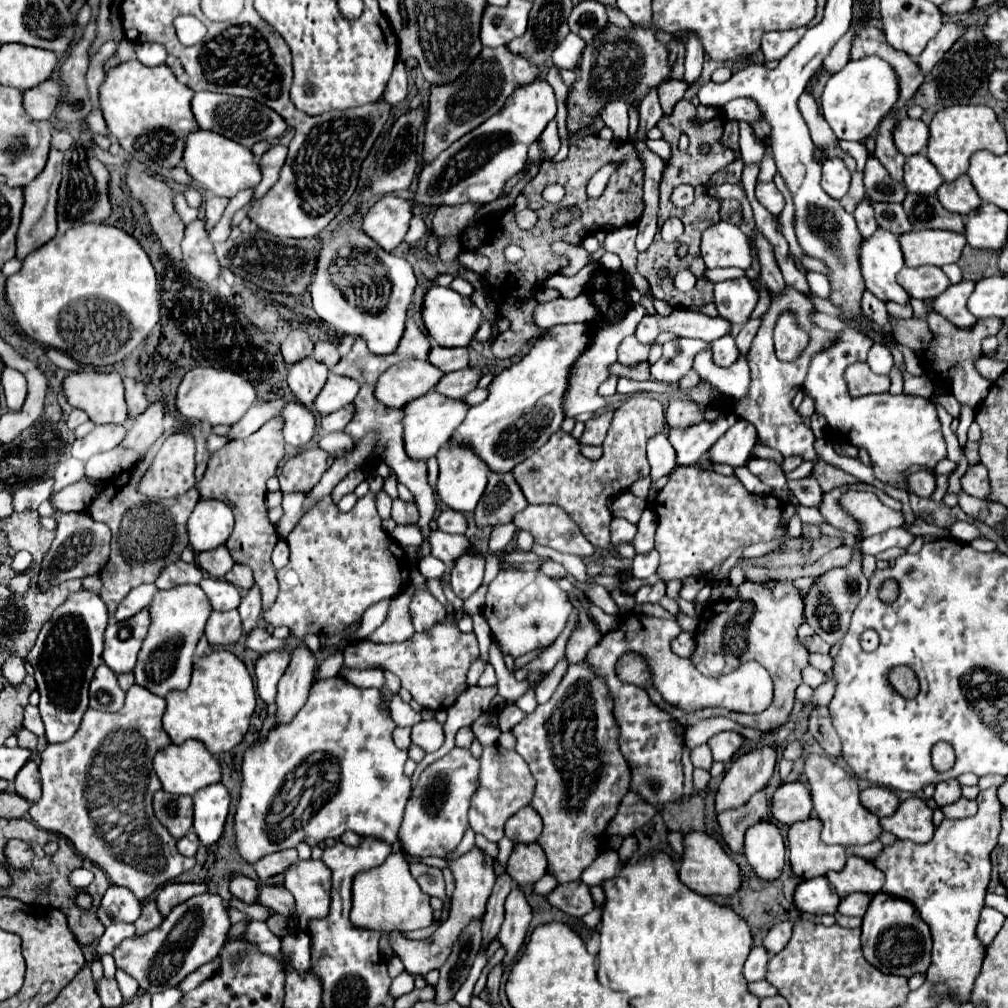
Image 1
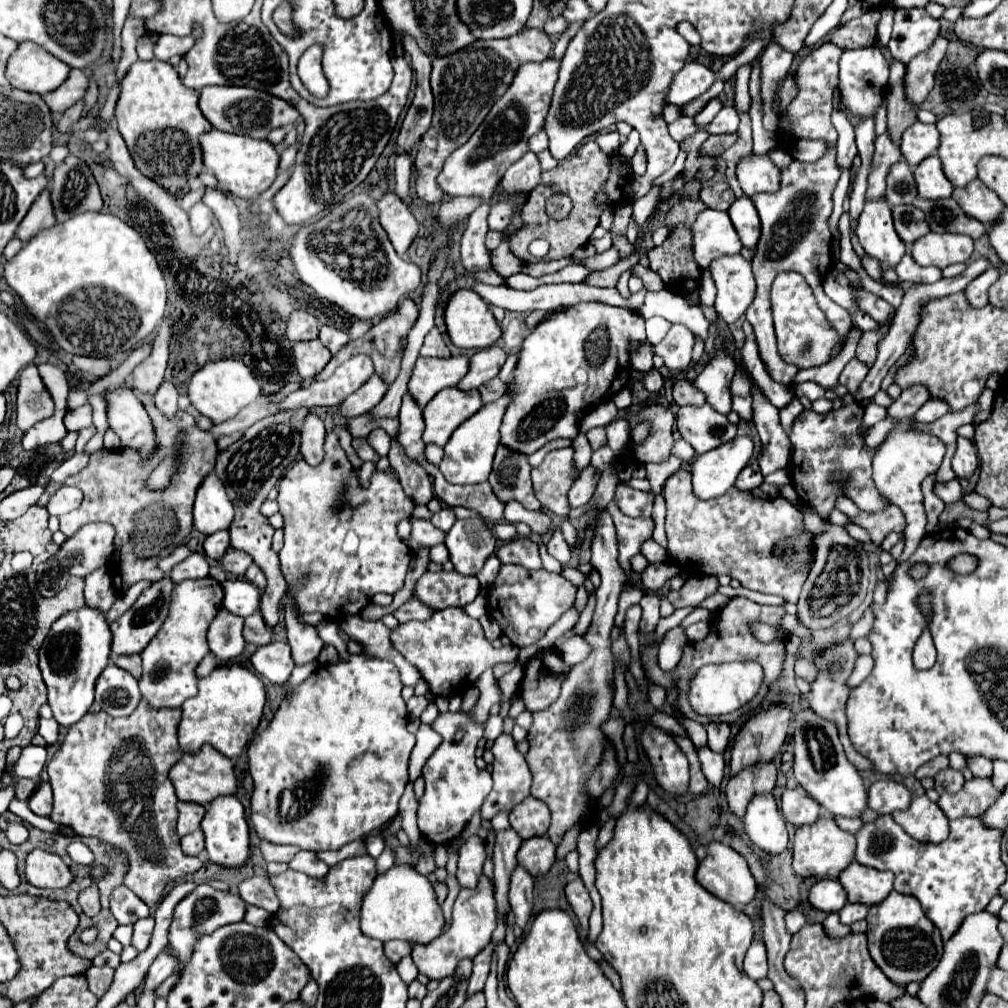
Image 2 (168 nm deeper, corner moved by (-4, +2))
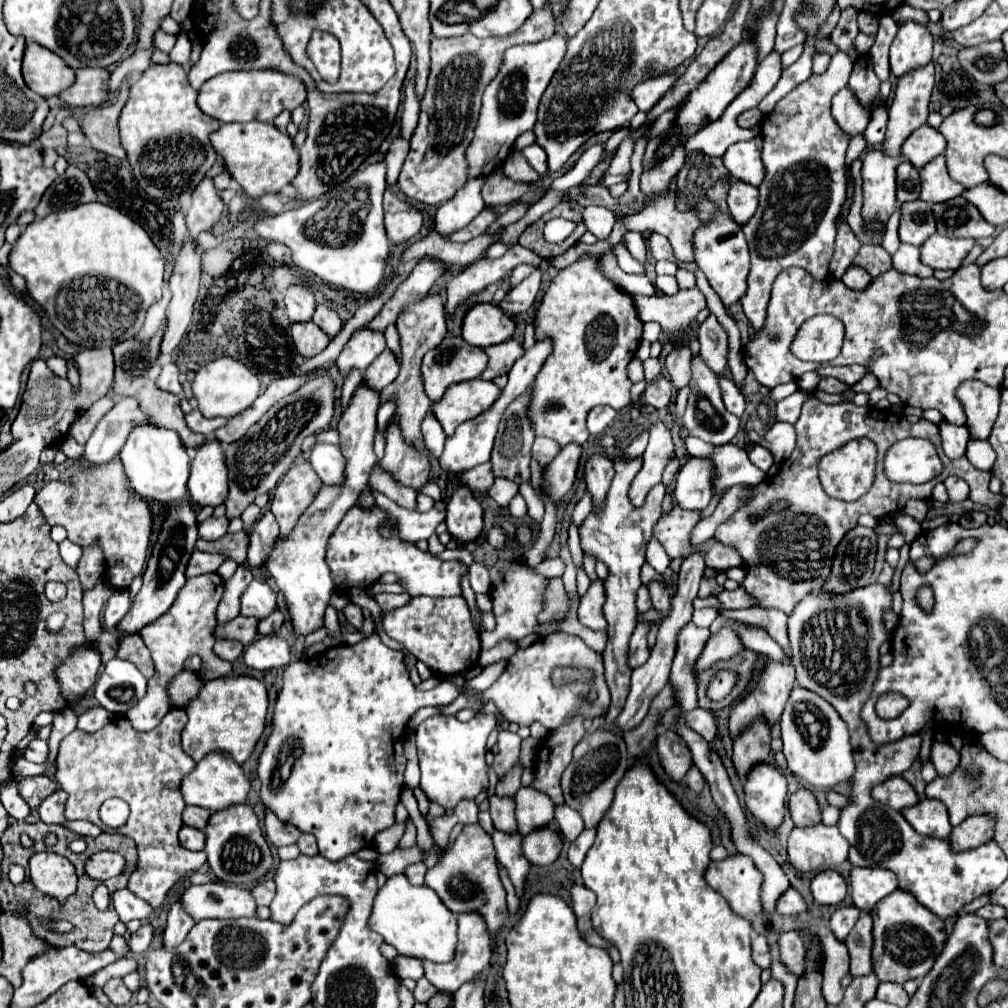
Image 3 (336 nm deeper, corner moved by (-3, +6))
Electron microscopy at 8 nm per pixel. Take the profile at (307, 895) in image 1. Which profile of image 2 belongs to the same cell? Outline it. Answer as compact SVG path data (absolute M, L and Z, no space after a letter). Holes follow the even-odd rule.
M299 850L295 854L295 858L289 862L289 866L297 872L303 872L303 874L309 874L309 876L317 876L317 878L323 878L327 872L329 872L329 866L325 862L321 862L315 852L309 852L309 850Z

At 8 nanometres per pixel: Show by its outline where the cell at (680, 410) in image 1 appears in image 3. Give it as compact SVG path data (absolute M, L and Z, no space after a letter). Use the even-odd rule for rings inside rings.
M678 346L666 356L666 370L676 390L684 388L692 380L692 352L688 346Z

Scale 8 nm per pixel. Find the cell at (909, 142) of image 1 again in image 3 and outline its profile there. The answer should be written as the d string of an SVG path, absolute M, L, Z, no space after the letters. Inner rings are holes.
M924 124L924 126L920 126L918 130L914 130L914 132L906 138L906 142L902 144L902 154L904 154L916 168L922 168L922 166L926 166L932 158L936 158L938 154L942 154L944 148L946 148L944 136L942 136L936 128Z

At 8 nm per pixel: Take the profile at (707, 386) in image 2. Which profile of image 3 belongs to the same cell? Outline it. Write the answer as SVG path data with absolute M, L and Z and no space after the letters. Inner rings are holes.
M720 376L720 390L722 390L722 400L728 412L732 412L734 416L742 416L744 412L744 396L738 390L738 386L728 378L728 376Z

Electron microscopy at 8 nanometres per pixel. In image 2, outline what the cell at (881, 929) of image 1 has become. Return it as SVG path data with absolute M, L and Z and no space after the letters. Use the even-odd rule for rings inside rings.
M891 892L881 904L869 908L867 914L867 942L873 962L881 972L897 986L907 986L909 982L921 982L937 966L943 954L943 940L933 926L933 922L921 910L921 904L913 896Z

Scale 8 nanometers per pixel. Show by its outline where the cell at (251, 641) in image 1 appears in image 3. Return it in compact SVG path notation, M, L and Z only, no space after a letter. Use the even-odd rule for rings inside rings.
M238 616L232 622L218 626L216 638L232 638L232 640L240 640L244 646L248 646L258 638L258 620Z

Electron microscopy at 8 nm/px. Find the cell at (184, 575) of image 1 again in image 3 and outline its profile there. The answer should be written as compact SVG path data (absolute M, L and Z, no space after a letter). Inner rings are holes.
M194 550L188 566L186 566L186 578L194 578L200 574L208 574L208 572L216 572L218 566L224 562L224 558L214 556L214 554L204 554L200 550Z

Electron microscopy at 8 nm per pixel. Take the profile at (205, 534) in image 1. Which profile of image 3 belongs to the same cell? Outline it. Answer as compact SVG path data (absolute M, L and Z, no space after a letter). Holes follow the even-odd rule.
M210 438L192 460L188 478L188 492L194 506L220 506L228 498L228 470L224 464L224 450L218 440Z

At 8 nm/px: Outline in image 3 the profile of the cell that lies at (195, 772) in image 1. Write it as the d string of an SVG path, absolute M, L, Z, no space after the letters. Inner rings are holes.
M212 752L212 754L206 754L200 762L196 762L194 770L182 778L180 790L182 790L186 804L202 806L208 810L222 810L224 806L230 806L236 802L246 802L250 782L246 778L246 774L242 772L242 768L232 760L230 754Z

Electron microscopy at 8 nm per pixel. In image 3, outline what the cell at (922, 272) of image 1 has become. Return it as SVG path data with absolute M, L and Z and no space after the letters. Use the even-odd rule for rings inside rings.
M900 244L898 252L892 256L892 264L896 270L904 272L904 274L912 274L912 276L920 276L920 278L926 278L926 276L932 276L932 268L930 266L924 266L920 262L920 252L916 246L908 246L908 244Z

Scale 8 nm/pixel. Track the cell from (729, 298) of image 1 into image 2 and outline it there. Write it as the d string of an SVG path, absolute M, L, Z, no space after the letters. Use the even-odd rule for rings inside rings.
M741 254L715 258L709 264L711 278L717 288L715 312L727 322L737 322L755 298L755 280L751 262Z

